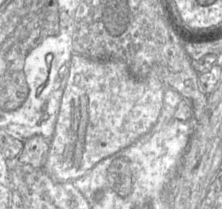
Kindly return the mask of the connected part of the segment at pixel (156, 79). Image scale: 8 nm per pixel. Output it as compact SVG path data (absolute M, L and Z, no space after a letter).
M73 54L69 77L62 95L50 150L44 171L57 182L73 182L90 171L98 162L132 145L148 133L158 120L163 107L164 66L155 65L142 79L136 79L121 60L93 60Z

